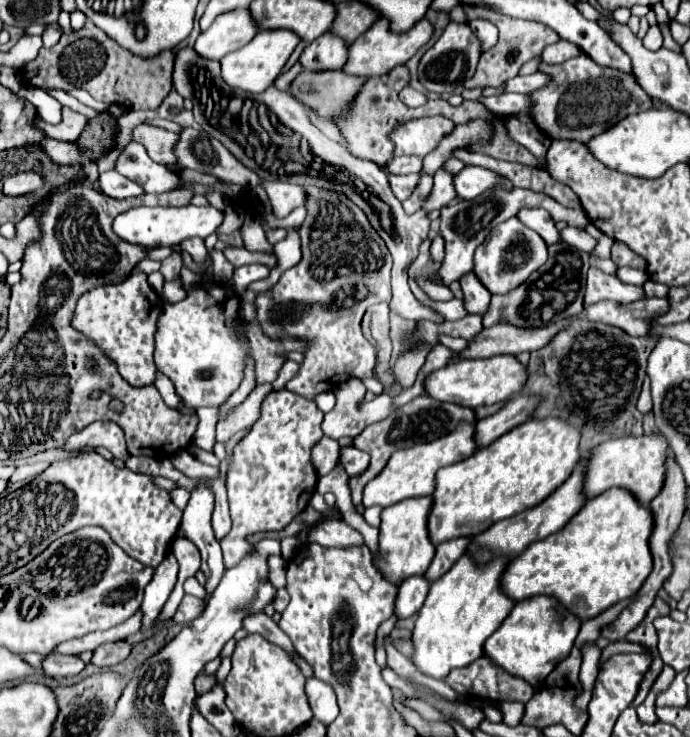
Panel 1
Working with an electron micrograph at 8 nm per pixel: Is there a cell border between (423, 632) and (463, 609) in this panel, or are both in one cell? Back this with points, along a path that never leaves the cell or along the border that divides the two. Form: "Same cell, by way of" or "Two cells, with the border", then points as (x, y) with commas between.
Same cell, by way of (446, 626)

